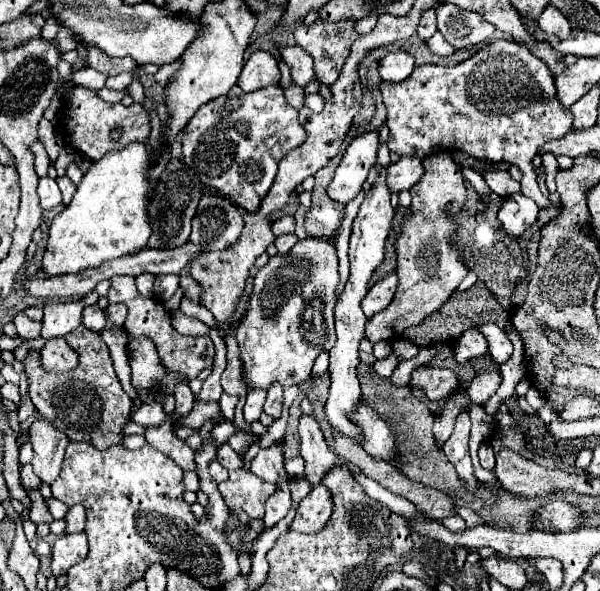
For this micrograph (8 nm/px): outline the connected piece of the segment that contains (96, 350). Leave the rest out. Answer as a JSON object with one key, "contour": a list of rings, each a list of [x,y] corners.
{"contour":[[[85,326],[71,332],[67,342],[79,354],[79,366],[71,374],[45,372],[37,364],[37,352],[29,352],[29,356],[23,360],[31,402],[35,404],[39,416],[53,422],[57,430],[63,430],[71,442],[89,442],[97,450],[123,444],[123,428],[131,420],[133,402],[119,384],[107,344],[97,332],[91,332]]]}

